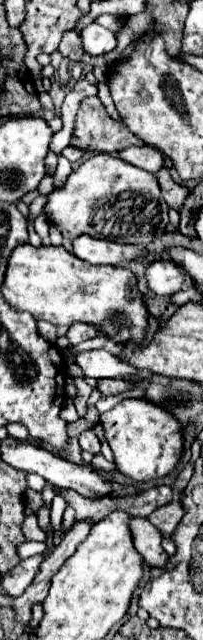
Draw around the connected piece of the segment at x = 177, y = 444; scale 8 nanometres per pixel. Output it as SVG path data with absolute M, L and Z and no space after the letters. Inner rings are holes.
M123 399L101 415L105 439L115 453L117 469L133 481L151 481L169 475L183 455L183 425L169 411L147 399Z

